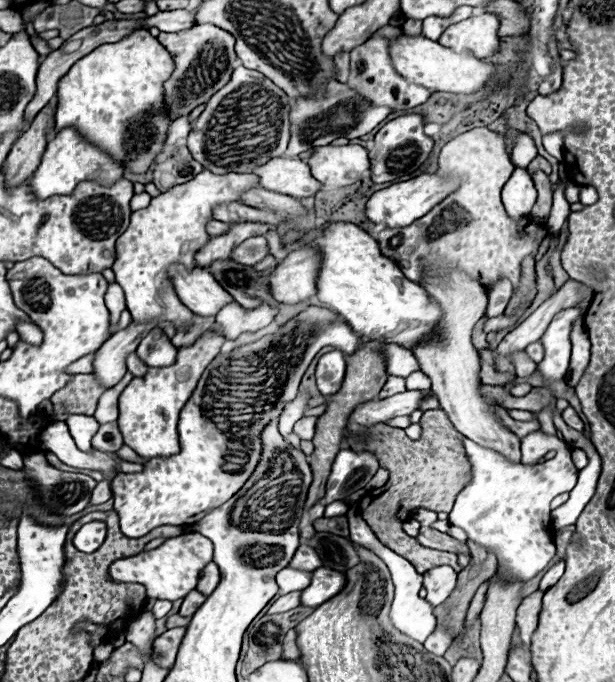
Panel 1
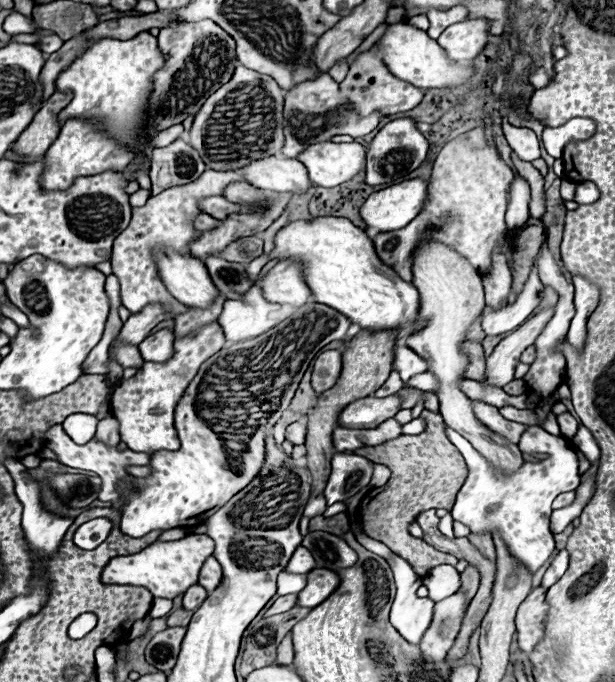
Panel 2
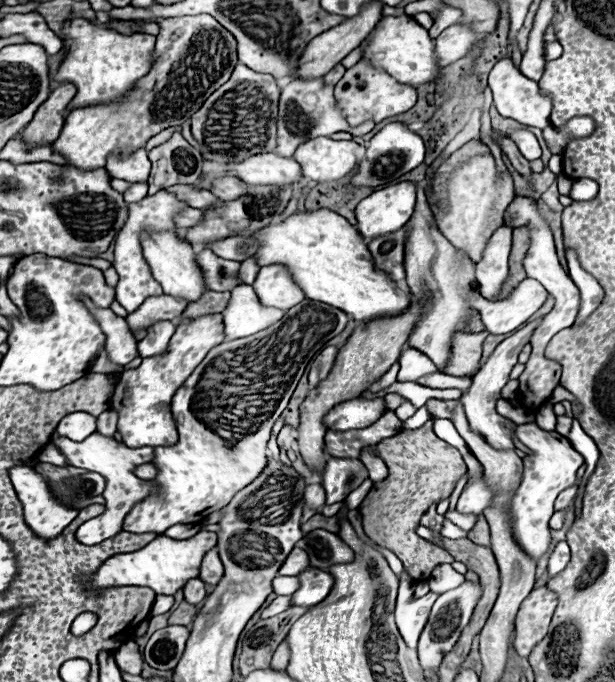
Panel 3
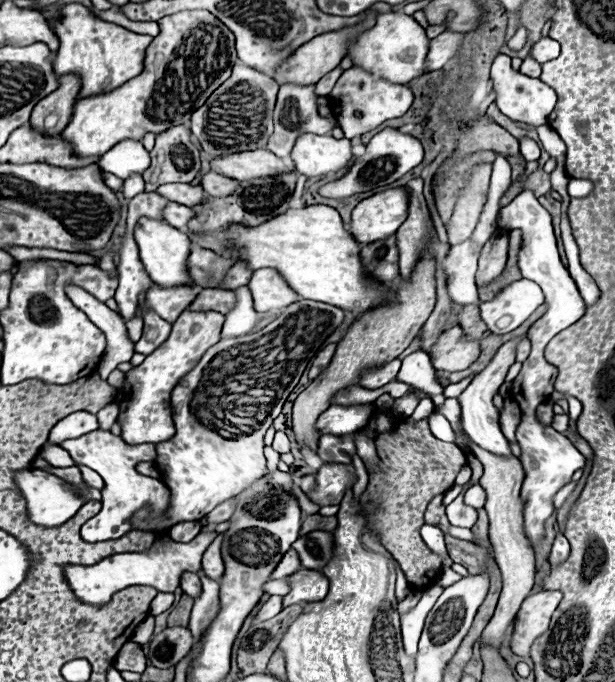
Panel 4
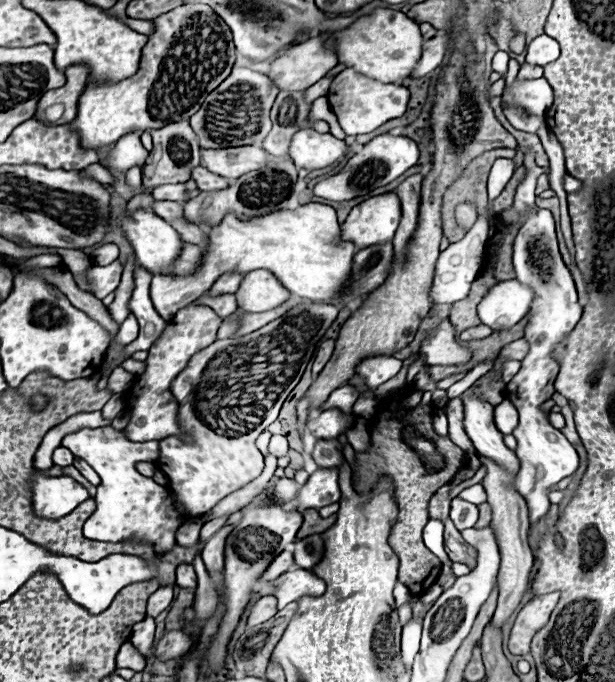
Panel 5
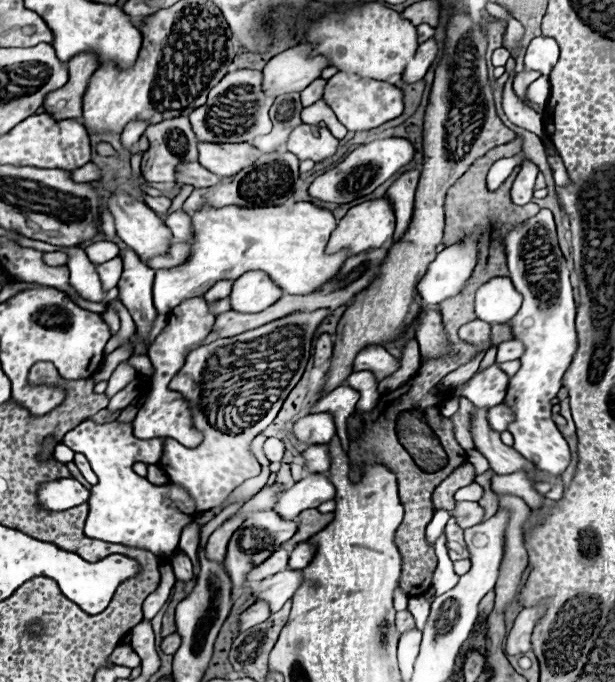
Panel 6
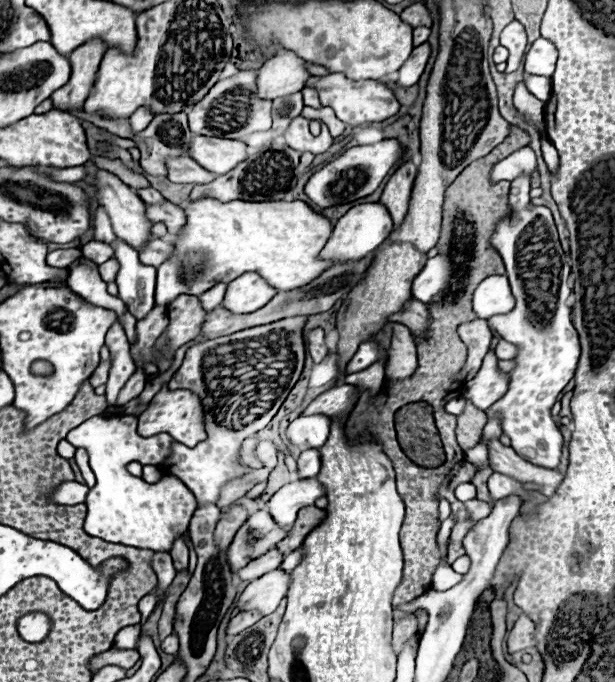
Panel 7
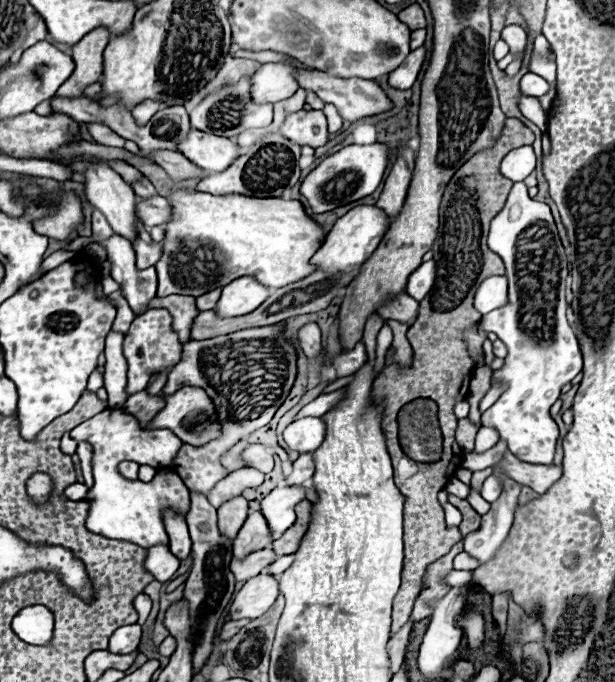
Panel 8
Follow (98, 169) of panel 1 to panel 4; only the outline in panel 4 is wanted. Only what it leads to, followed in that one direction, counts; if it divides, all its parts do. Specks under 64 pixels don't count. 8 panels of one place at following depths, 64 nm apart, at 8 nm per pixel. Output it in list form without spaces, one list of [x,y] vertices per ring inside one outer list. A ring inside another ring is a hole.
[[[204,10],[178,12],[158,20],[160,34],[148,46],[144,72],[136,80],[104,96],[90,96],[74,104],[72,118],[62,132],[62,140],[72,146],[78,158],[102,158],[122,140],[140,142],[148,132],[158,134],[172,126],[186,124],[208,96],[228,80],[236,62],[234,36],[216,16]]]

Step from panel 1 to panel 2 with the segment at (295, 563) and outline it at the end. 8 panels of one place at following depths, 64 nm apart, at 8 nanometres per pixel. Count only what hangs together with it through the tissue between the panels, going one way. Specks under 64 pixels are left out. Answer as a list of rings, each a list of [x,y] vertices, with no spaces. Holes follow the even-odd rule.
[[[304,546],[296,548],[294,556],[290,558],[290,562],[286,566],[286,570],[294,572],[294,574],[308,574],[314,568],[316,568],[316,560],[314,560],[312,552],[308,552],[308,548],[304,548]]]

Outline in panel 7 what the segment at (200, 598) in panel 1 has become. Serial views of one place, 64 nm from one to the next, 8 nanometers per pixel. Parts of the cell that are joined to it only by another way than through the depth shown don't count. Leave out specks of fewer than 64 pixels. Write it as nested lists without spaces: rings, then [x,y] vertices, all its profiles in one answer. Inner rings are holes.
[[[182,536],[174,542],[174,546],[172,546],[172,550],[170,550],[170,556],[172,556],[172,560],[174,560],[176,572],[188,570],[188,548],[186,548]]]

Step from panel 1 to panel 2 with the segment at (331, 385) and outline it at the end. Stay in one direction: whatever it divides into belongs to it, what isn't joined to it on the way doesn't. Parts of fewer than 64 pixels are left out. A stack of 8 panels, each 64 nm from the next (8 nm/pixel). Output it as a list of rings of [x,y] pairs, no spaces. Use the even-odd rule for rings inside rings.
[[[326,350],[316,358],[314,370],[312,370],[312,386],[318,394],[330,390],[338,376],[340,376],[340,368],[342,368],[342,352],[340,350]]]

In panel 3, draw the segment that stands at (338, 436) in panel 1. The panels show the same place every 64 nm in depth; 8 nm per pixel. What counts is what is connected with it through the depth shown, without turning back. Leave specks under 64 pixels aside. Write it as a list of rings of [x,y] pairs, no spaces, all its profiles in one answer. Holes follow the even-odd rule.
[[[414,298],[410,312],[400,316],[400,320],[372,320],[372,324],[360,324],[354,330],[354,334],[348,338],[348,342],[340,348],[330,376],[324,382],[320,382],[320,386],[300,406],[300,426],[298,426],[300,428],[300,436],[298,436],[300,454],[302,454],[304,462],[308,464],[308,468],[312,472],[316,472],[318,476],[324,474],[326,460],[330,458],[324,452],[324,436],[328,432],[328,426],[324,424],[324,416],[336,404],[358,398],[362,392],[366,392],[376,380],[380,380],[388,372],[388,368],[398,360],[420,314],[422,314],[422,306]]]

